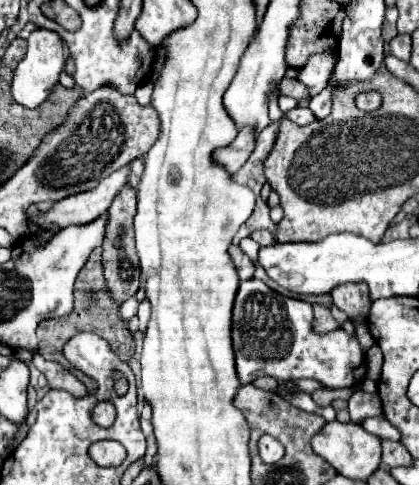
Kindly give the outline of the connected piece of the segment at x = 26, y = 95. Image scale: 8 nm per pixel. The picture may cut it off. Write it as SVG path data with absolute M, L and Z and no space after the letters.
M38 28L28 36L28 50L26 56L20 60L18 68L14 70L14 80L12 80L12 96L18 104L24 108L38 108L58 84L58 76L64 70L64 44L60 36L52 30Z

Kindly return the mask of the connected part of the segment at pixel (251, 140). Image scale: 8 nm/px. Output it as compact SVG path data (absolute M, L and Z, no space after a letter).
M244 126L230 146L220 148L220 150L214 152L214 160L220 162L230 174L236 174L236 170L240 170L242 164L254 152L254 146L256 146L254 128L252 126Z

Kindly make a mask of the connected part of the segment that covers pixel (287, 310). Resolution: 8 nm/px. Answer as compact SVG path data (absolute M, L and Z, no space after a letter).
M256 278L240 282L238 296L234 302L232 340L234 340L238 378L242 384L252 384L254 378L258 376L272 376L276 380L316 378L326 388L350 388L362 382L366 376L366 358L356 336L348 336L342 328L332 330L328 334L314 334L312 332L312 306L308 302L286 298L270 290L262 280L256 280Z

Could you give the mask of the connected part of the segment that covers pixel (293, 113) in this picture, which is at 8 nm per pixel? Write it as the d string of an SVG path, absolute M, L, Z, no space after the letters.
M294 108L294 110L288 110L286 114L284 114L288 120L292 120L294 124L298 124L298 126L306 126L306 124L310 124L312 120L316 120L314 118L314 114L310 114L310 108Z

